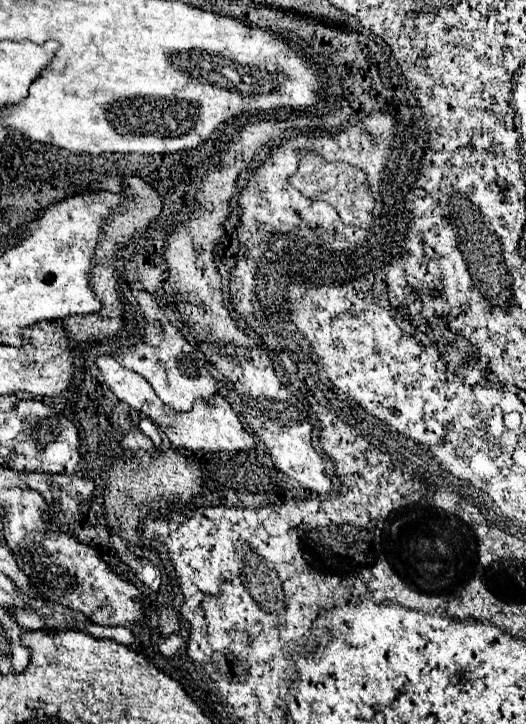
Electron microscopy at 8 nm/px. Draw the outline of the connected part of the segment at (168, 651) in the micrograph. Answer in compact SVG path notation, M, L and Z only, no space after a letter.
M179 633L169 635L159 646L159 652L165 658L172 658L183 643L183 637Z

